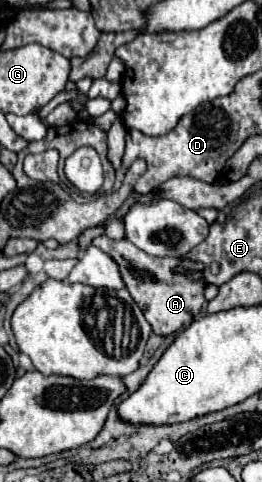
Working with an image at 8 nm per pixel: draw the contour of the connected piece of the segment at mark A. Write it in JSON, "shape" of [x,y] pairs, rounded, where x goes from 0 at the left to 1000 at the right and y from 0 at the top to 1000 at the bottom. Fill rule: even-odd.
{"shape":[[[378,488],[355,496],[355,508],[393,517],[401,525],[416,525],[439,546],[462,558],[462,575],[477,583],[485,604],[500,608],[500,616],[515,620],[515,629],[538,637],[553,662],[569,666],[569,674],[584,678],[584,691],[607,699],[653,695],[714,674],[729,674],[729,666],[752,658],[752,649],[767,649],[775,637],[775,600],[782,591],[767,583],[729,583],[706,571],[676,571],[660,566],[660,554],[683,546],[660,533],[584,533],[561,529],[553,521],[523,517],[492,496],[416,496],[408,488]]]}

